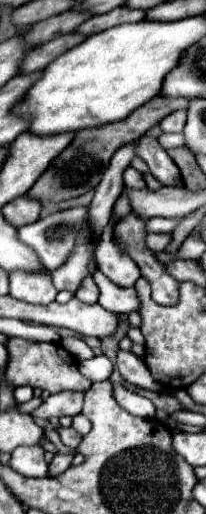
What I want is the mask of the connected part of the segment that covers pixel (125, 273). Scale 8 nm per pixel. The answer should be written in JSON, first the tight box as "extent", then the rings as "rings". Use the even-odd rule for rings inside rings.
{"extent":[94,212,140,287],"rings":[[[112,212],[110,220],[101,234],[100,245],[94,251],[96,265],[118,287],[134,287],[136,279],[140,277],[140,271],[138,271],[138,265],[114,245],[114,225],[115,215]]]}

